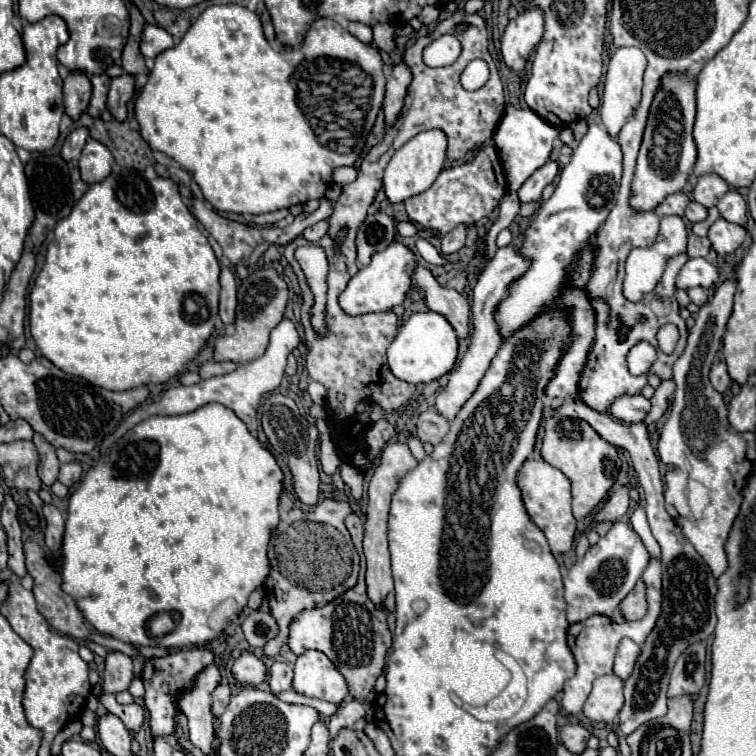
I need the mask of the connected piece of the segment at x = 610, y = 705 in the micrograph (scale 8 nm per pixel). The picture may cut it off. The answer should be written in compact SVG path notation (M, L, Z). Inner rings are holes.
M603 675L593 681L593 691L585 701L583 713L593 721L613 723L623 709L623 679L611 675Z

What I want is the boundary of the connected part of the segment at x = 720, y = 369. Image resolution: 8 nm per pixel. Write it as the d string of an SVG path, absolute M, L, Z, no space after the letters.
M717 359L711 367L711 385L715 387L715 391L719 393L725 393L729 387L731 387L731 377L727 373L727 365L723 359Z

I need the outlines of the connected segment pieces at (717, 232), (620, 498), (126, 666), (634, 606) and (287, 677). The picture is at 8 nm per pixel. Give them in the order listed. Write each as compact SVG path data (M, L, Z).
M719 217L711 227L709 227L709 241L713 245L713 249L719 253L719 255L725 255L725 253L731 253L735 251L747 237L747 231L745 227L741 225L735 225L723 217Z
M619 487L617 491L613 491L613 495L607 499L607 503L603 505L603 509L595 515L597 521L609 519L609 521L619 521L623 515L627 515L629 511L629 489L627 487Z
M109 651L105 657L103 689L107 693L119 693L129 687L133 679L133 661L121 651Z
M637 581L637 585L633 587L633 591L621 601L621 611L625 615L627 621L637 621L641 617L645 617L647 613L647 599L645 599L645 593L647 593L647 585L645 581Z
M277 661L269 669L269 685L271 685L271 691L273 693L279 693L279 691L293 689L293 685L291 685L291 673L293 673L293 665Z

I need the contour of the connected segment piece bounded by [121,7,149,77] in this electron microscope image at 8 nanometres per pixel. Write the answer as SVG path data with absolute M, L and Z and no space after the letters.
M129 7L129 9L131 9L131 31L129 31L129 41L123 49L123 65L121 67L125 73L131 73L133 77L149 75L149 69L145 65L145 57L139 51L145 19L141 17L141 13L135 7Z

